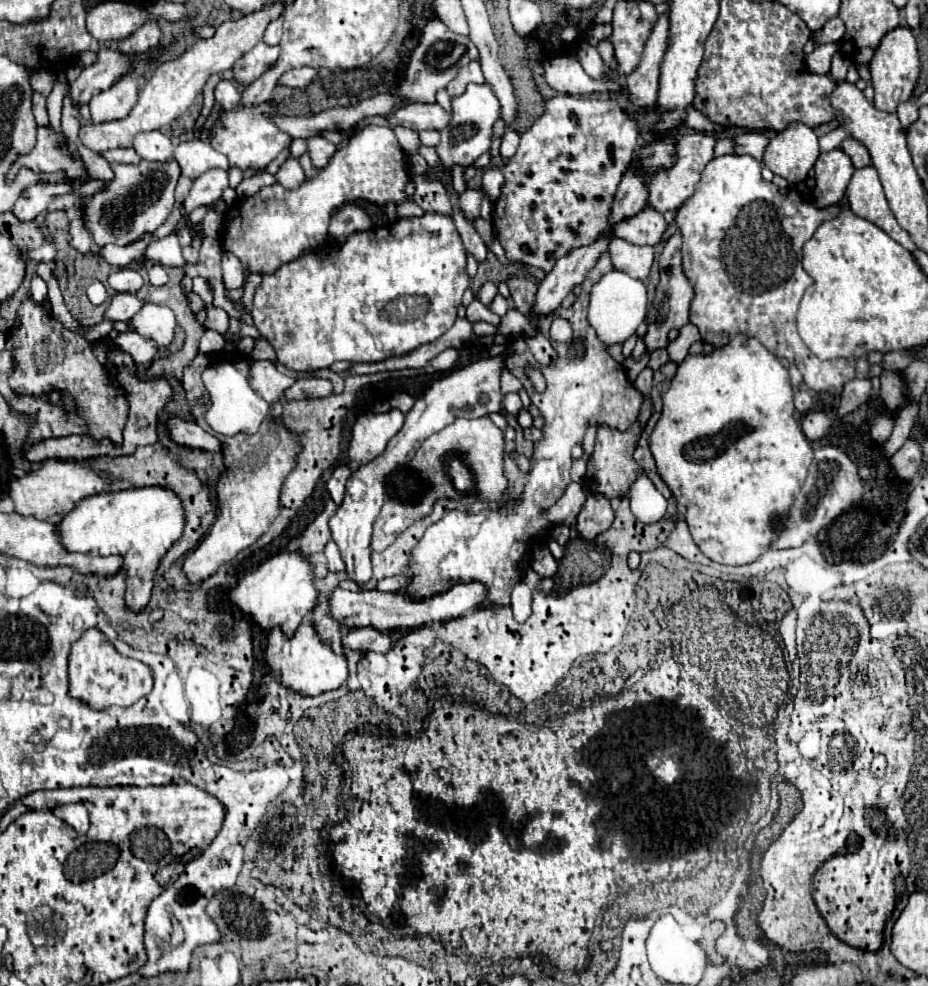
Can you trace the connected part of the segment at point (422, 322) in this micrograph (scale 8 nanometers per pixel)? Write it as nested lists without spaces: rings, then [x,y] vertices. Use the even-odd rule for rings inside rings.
[[[427,212],[423,218],[401,218],[395,224],[391,224],[389,228],[355,232],[355,234],[351,234],[347,238],[347,242],[341,248],[333,246],[329,242],[329,244],[325,244],[325,248],[321,248],[321,252],[307,252],[305,256],[301,256],[301,260],[293,260],[289,264],[283,264],[277,272],[263,276],[261,286],[255,290],[251,314],[253,314],[255,326],[259,328],[259,332],[263,336],[267,336],[267,340],[275,348],[277,362],[279,364],[283,362],[283,366],[289,368],[289,370],[311,372],[311,370],[329,368],[333,362],[339,362],[339,360],[349,360],[349,362],[381,362],[381,360],[391,358],[391,356],[409,354],[415,348],[419,348],[421,344],[437,340],[437,336],[441,336],[443,332],[447,332],[453,326],[453,320],[457,318],[457,306],[461,304],[461,296],[469,288],[469,274],[467,274],[465,266],[467,266],[465,246],[461,242],[459,232],[455,230],[453,220],[449,216]]]

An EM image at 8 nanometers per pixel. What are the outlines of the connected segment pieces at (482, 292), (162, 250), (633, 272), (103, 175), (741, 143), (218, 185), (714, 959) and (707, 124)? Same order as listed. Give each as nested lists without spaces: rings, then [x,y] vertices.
[[[485,282],[485,284],[481,284],[481,288],[479,288],[479,292],[477,292],[477,298],[479,298],[485,306],[489,306],[491,300],[495,298],[495,294],[497,294],[497,284],[495,284],[495,282]]]
[[[185,216],[181,218],[181,222],[177,224],[177,228],[169,236],[159,238],[159,240],[155,240],[155,242],[149,244],[145,258],[155,260],[155,262],[159,262],[163,266],[185,266],[185,260],[181,256],[181,244],[179,244],[179,238],[177,238],[177,232],[183,226],[185,226]]]
[[[613,240],[613,244],[609,246],[609,254],[615,270],[621,270],[637,280],[645,280],[653,264],[655,248],[629,244],[625,240]]]
[[[79,144],[75,152],[77,152],[77,156],[83,160],[83,164],[85,164],[85,170],[87,170],[87,174],[83,176],[85,180],[95,180],[95,178],[105,180],[105,182],[111,182],[111,180],[113,180],[111,162],[105,160],[101,154],[89,150],[89,148],[83,146],[83,144]]]
[[[745,132],[745,134],[739,134],[735,136],[735,152],[741,152],[741,154],[749,154],[753,156],[755,160],[763,160],[763,152],[769,144],[769,138],[763,134],[763,132]]]
[[[207,170],[205,174],[201,174],[195,182],[193,182],[193,188],[189,192],[189,196],[185,198],[183,206],[185,206],[185,212],[193,212],[195,208],[199,206],[207,206],[207,204],[213,204],[221,198],[221,192],[223,188],[229,186],[229,180],[227,180],[227,172],[225,170]]]
[[[713,922],[703,930],[703,938],[699,940],[699,944],[705,948],[711,964],[723,964],[723,960],[725,960],[721,954],[717,954],[717,948],[715,948],[715,942],[723,932],[725,932],[725,924],[723,922]]]
[[[693,106],[687,108],[685,126],[693,128],[693,130],[699,130],[699,132],[719,132],[719,130],[723,130],[723,126],[713,124],[711,120],[707,120],[707,118],[705,118],[701,112],[697,112]]]

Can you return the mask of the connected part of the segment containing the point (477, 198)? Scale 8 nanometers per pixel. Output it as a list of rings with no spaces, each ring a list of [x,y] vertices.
[[[467,188],[463,194],[459,194],[457,198],[457,206],[461,208],[463,216],[473,222],[479,218],[479,210],[481,210],[481,194],[475,188]]]

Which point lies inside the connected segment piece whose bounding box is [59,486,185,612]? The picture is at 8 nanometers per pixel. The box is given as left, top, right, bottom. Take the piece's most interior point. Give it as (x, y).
(141, 524)

